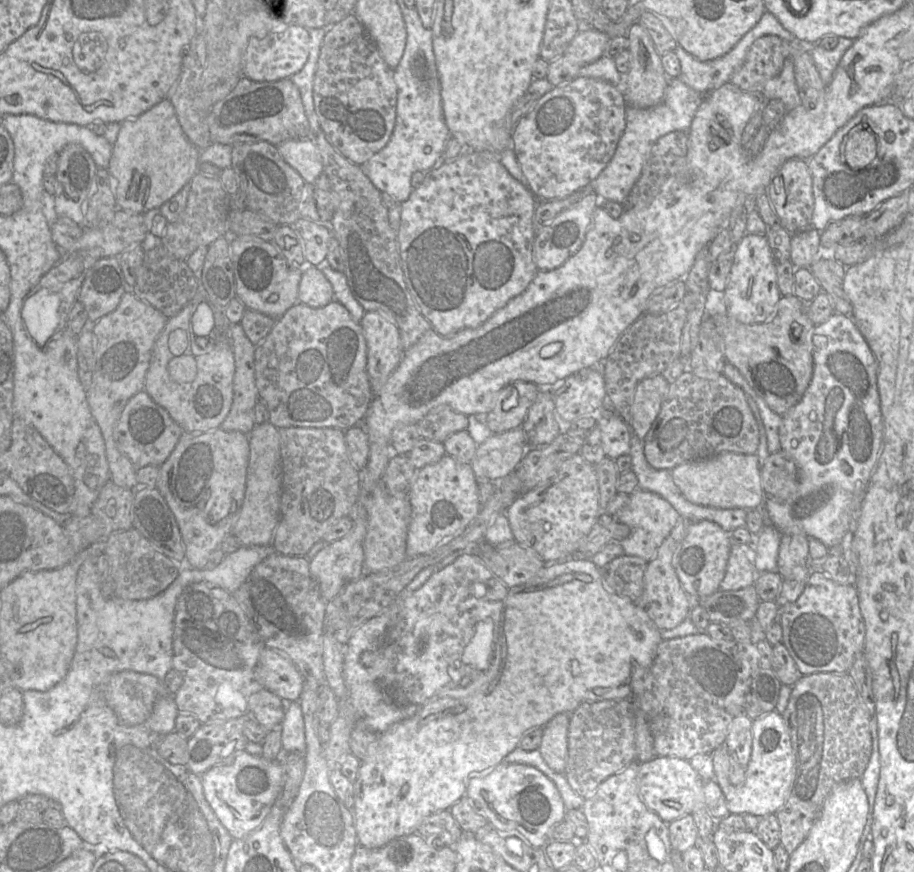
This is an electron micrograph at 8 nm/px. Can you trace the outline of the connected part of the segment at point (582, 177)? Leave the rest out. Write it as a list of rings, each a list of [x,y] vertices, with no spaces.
[[[578,77],[542,95],[512,132],[512,150],[532,194],[539,201],[560,199],[596,179],[625,129],[626,109],[622,91],[595,78]]]

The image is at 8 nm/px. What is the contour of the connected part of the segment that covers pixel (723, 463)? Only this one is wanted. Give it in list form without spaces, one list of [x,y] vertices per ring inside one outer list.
[[[721,452],[712,457],[678,465],[671,470],[671,474],[683,496],[694,504],[720,509],[750,510],[763,506],[765,501],[761,466],[756,454]]]

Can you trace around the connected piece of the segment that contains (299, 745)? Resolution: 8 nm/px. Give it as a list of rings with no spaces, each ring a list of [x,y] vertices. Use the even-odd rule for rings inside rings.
[[[293,701],[281,723],[282,752],[306,751],[304,719],[298,701]]]

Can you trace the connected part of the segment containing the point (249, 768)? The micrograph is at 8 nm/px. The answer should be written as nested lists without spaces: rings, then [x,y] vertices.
[[[242,751],[230,764],[220,764],[201,775],[204,797],[233,840],[242,839],[259,828],[277,800],[284,778],[284,766]]]

